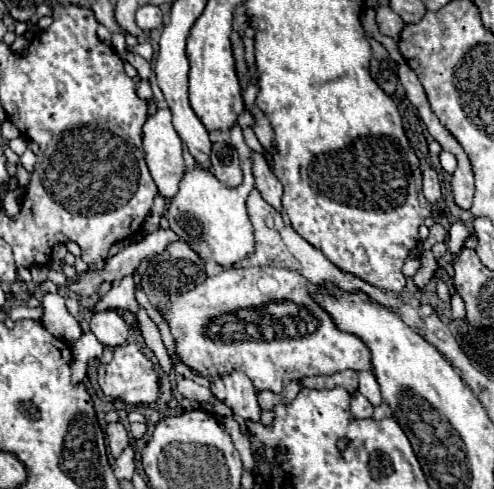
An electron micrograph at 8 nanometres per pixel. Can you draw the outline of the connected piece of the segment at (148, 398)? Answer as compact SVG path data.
M126 342L114 348L114 358L108 364L98 366L98 384L106 396L118 398L126 404L154 404L158 400L158 372L154 370L150 358L136 342Z

